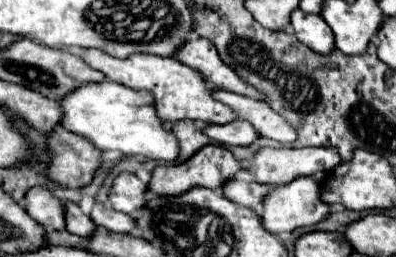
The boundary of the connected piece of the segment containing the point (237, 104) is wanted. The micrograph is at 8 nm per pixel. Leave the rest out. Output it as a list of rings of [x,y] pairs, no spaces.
[[[215,89],[211,95],[217,101],[227,103],[239,119],[249,121],[259,135],[275,139],[279,143],[295,141],[295,129],[287,125],[287,121],[279,117],[269,105],[265,105],[265,101],[251,99],[245,95],[235,95],[231,91],[221,91],[221,89]]]

